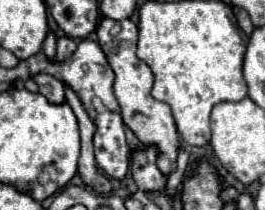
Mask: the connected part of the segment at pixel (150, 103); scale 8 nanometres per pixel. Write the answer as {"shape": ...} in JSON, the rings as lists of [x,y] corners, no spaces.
{"shape":[[[101,20],[99,28],[97,28],[97,36],[99,36],[99,44],[115,72],[115,98],[121,106],[121,118],[123,124],[139,138],[141,144],[145,146],[153,146],[157,148],[157,168],[169,176],[175,172],[177,166],[177,154],[183,148],[183,140],[177,132],[171,108],[165,102],[159,102],[151,96],[151,88],[153,88],[153,74],[151,68],[141,62],[135,56],[137,50],[137,26],[131,20],[121,20],[121,30],[113,36],[111,28],[115,26],[115,20]]]}

